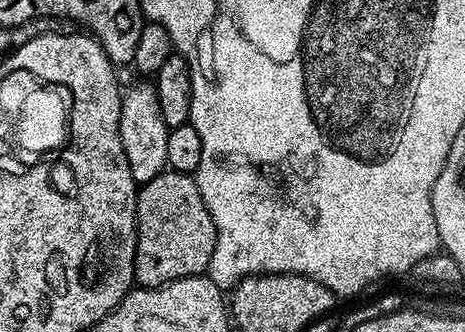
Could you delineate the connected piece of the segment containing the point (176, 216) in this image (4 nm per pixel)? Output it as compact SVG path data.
M166 170L151 182L140 185L137 189L137 245L135 246L135 266L133 279L143 288L161 288L176 280L188 276L200 276L208 273L211 254L215 254L217 227L199 194L196 179L188 172Z

